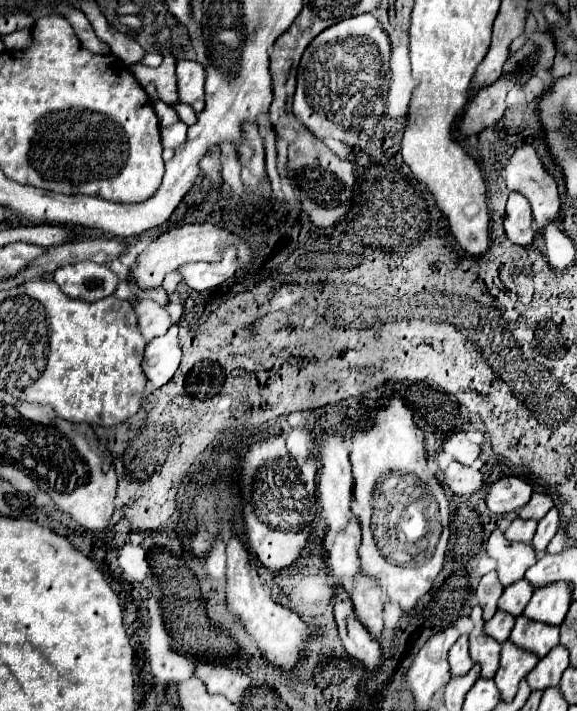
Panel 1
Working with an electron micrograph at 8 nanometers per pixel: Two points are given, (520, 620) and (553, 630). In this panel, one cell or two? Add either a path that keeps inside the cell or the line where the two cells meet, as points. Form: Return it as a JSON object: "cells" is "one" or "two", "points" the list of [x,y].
{"cells":"one","points":[[517,631],[524,641]]}

